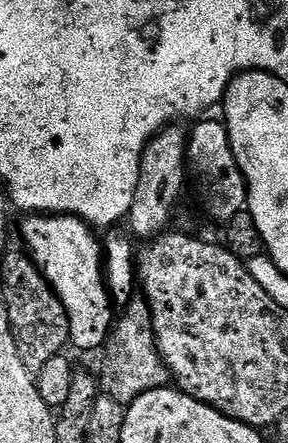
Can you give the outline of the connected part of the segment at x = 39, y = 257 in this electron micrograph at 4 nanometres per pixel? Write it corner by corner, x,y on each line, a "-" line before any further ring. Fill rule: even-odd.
29,214
21,222
24,249
59,296
69,317
69,340
81,350
100,351
109,340
115,306
105,284
105,256
98,231
70,214

